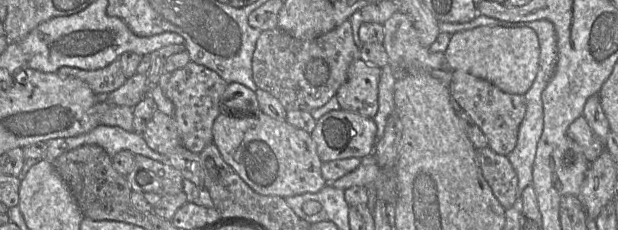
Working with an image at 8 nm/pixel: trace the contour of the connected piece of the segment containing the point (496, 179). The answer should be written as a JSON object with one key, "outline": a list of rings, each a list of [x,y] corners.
{"outline":[[[490,147],[476,149],[476,159],[482,174],[504,209],[514,206],[518,198],[517,174],[507,156],[495,153]]]}

